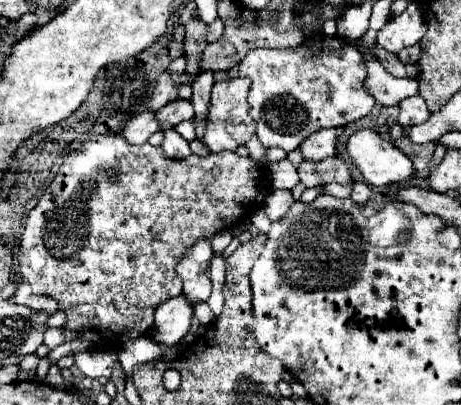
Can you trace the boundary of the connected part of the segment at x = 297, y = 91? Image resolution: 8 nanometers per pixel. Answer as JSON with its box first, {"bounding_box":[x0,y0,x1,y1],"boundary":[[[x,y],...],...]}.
{"bounding_box":[239,36,375,152],"boundary":[[[311,36],[311,40],[305,40],[297,50],[251,50],[239,64],[239,76],[251,78],[249,112],[255,120],[255,134],[265,148],[279,146],[285,152],[291,152],[313,132],[355,122],[367,116],[375,106],[375,98],[363,88],[363,80],[367,78],[363,56],[353,44],[343,42],[339,36]]]}

